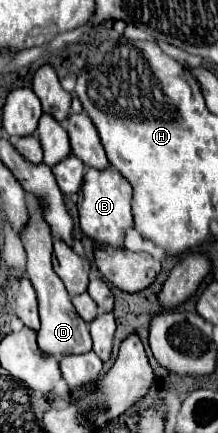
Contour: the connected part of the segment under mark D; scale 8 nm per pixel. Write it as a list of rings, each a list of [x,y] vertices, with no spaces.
[[[32,201],[30,209],[32,209],[30,211],[30,223],[22,231],[22,243],[24,243],[24,249],[26,249],[26,273],[28,273],[34,289],[36,289],[38,311],[40,311],[40,321],[42,321],[42,327],[38,331],[38,347],[46,355],[52,355],[56,359],[62,359],[66,355],[88,353],[92,349],[92,339],[90,339],[90,333],[88,333],[88,325],[74,311],[74,305],[70,301],[68,291],[64,289],[64,285],[60,283],[60,277],[52,269],[50,227],[46,227],[46,221],[42,219],[42,211],[40,211],[38,201]]]

